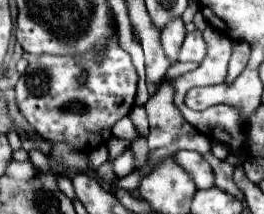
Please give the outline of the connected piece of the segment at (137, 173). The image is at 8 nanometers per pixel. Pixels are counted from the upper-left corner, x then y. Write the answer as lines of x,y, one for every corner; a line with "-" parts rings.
161,85
161,87
157,89
157,93
147,101
145,109
147,109
147,115
149,115
149,125
151,125
151,129
149,129
149,139
147,139
147,141
149,141
149,160
141,169
135,169
131,175
119,179
119,181
111,187
111,193
113,193
113,195
115,195
119,189
127,189
127,191
137,190
141,179
147,177
147,175
155,169
155,165
159,165
163,159
175,155
175,153
181,151
181,149
191,149
191,151
197,151
197,153
205,153
205,151
211,149
209,137
205,137
203,133
199,133
191,123
185,121
185,117
181,115
181,111
175,109
171,87

